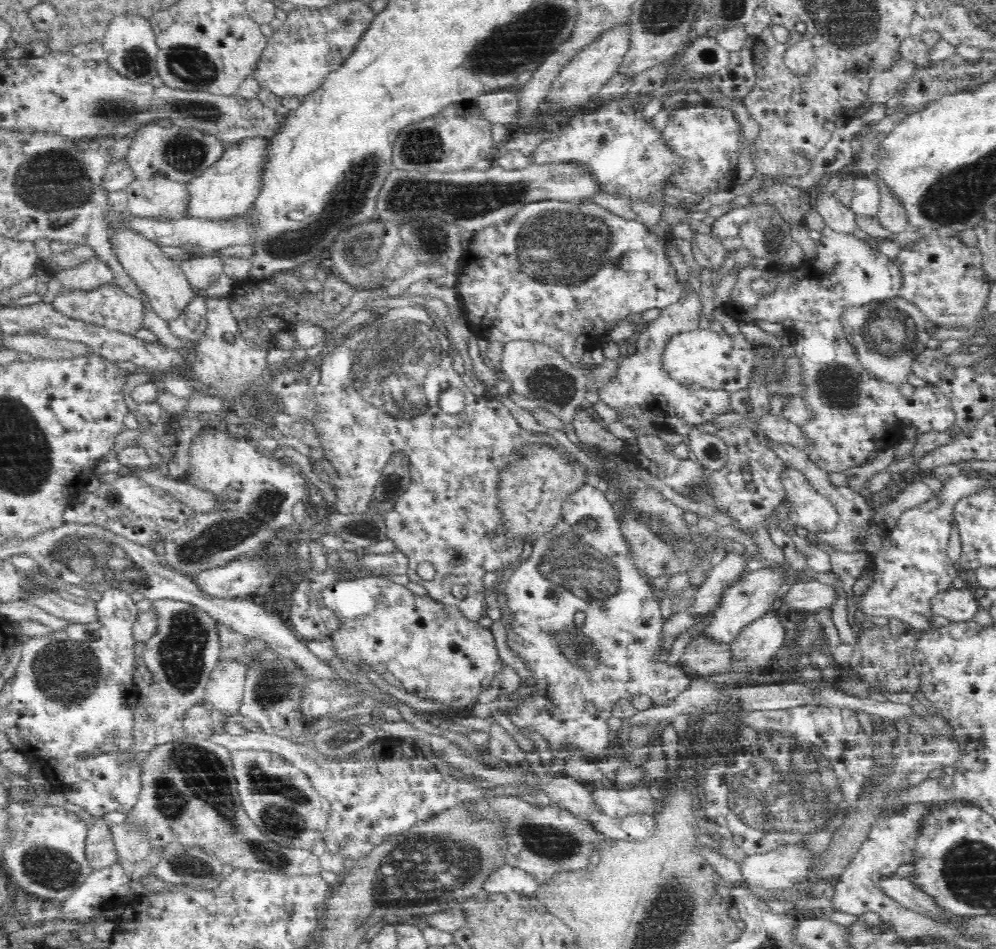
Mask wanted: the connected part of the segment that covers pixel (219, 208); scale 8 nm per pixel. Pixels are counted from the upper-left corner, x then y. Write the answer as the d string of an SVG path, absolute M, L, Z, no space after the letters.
M260 137L247 138L233 144L223 152L210 168L193 179L186 186L188 200L184 208L184 217L212 221L214 223L232 223L236 226L248 216L257 194L257 181L260 180L261 157L267 140Z

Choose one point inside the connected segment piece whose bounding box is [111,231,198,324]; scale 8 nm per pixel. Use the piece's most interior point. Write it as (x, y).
(159, 276)

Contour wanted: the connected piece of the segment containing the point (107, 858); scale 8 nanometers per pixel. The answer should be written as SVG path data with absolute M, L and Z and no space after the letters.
M95 817L87 833L86 853L94 869L102 869L119 862L118 849L114 841L111 822L114 818Z

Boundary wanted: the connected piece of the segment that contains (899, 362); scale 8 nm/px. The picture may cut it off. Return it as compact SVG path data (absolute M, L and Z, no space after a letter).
M900 295L843 310L845 336L855 349L860 365L878 382L891 386L910 384L908 376L912 374L914 359L927 348L930 331L938 328L940 325L932 323L919 306Z

